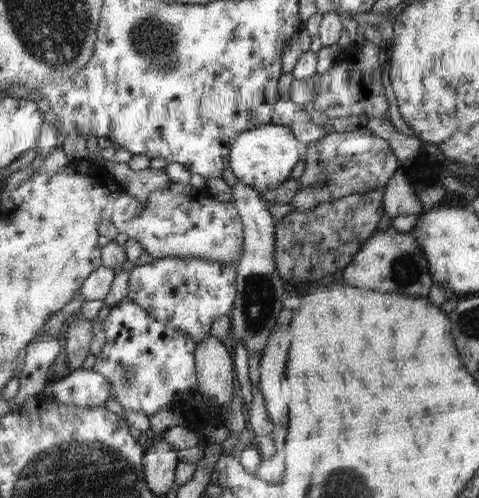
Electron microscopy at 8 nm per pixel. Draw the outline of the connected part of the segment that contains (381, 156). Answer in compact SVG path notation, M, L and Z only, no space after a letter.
M365 127L345 132L334 130L306 146L308 152L304 157L304 173L297 178L300 189L289 202L296 212L308 212L319 203L332 202L350 194L372 192L387 184L390 177L402 167L388 141Z

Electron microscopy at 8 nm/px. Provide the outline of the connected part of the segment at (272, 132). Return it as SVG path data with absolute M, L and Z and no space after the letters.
M274 122L244 131L231 144L230 163L236 178L258 192L274 188L290 178L294 166L300 162L298 139L288 125Z

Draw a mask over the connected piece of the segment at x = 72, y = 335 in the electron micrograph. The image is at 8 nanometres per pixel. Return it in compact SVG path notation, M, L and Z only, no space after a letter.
M80 316L66 326L66 356L71 372L83 369L86 356L91 354L90 342L94 338L94 322Z

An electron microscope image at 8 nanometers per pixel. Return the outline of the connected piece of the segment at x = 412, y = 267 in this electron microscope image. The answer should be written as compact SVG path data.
M392 227L374 232L343 271L343 284L384 294L430 298L431 287L434 286L429 262L413 232L399 232Z

